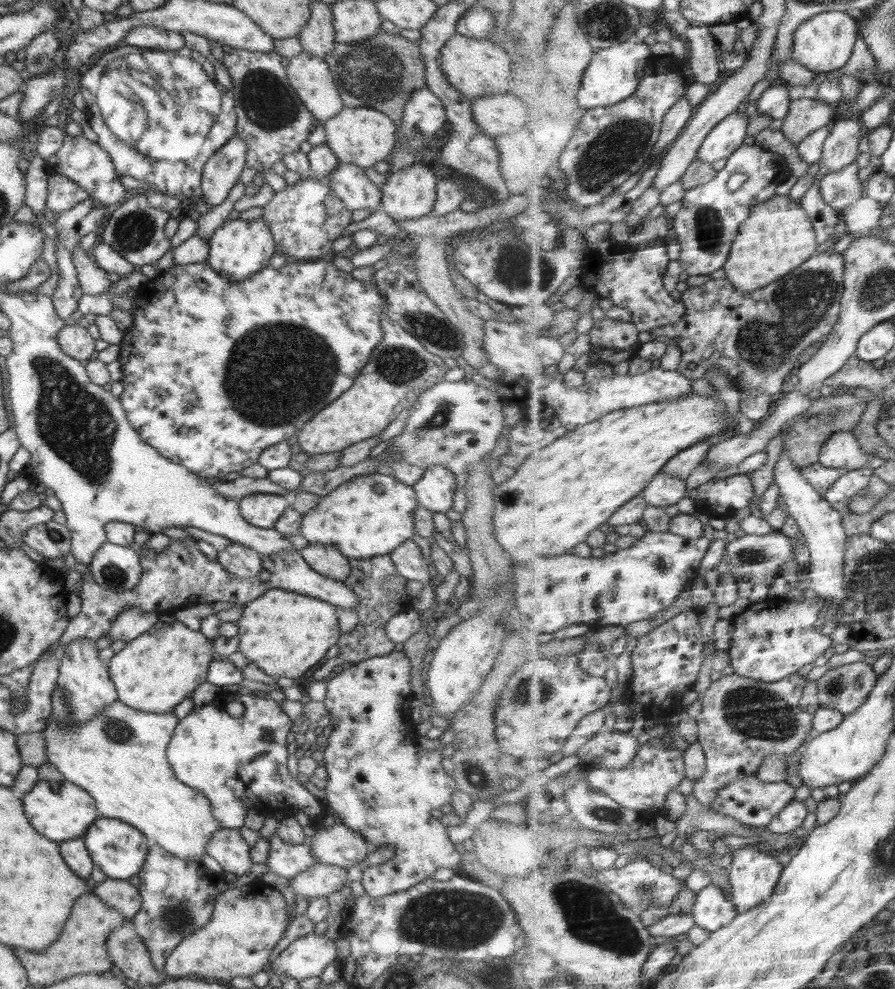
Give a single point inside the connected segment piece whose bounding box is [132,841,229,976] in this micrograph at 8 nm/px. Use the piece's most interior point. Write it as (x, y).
(178, 896)

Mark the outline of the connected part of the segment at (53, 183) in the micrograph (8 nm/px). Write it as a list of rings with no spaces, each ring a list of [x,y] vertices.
[[[53,173],[48,177],[46,207],[55,212],[56,216],[88,198],[90,198],[88,192],[68,177],[58,173]]]

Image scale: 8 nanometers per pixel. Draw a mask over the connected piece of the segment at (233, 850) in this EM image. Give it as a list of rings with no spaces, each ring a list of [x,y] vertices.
[[[222,826],[212,835],[205,852],[220,863],[224,872],[240,877],[248,875],[253,865],[250,849],[251,846],[242,838],[239,829]]]

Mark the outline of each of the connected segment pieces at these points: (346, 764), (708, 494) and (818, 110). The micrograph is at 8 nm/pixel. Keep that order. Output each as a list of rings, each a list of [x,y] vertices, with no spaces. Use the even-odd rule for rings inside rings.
[[[404,651],[366,658],[360,662],[350,664],[347,668],[344,668],[340,674],[333,674],[329,679],[326,679],[328,685],[326,699],[323,701],[327,710],[327,716],[330,718],[330,726],[332,726],[332,732],[326,742],[326,749],[324,750],[324,759],[322,763],[326,767],[328,777],[327,785],[323,788],[326,797],[325,807],[333,815],[340,816],[340,820],[342,820],[340,823],[344,823],[348,828],[360,833],[363,836],[363,839],[366,839],[366,842],[369,842],[372,849],[378,848],[380,845],[390,845],[395,848],[394,856],[390,859],[390,862],[396,864],[396,866],[392,868],[392,870],[394,870],[395,894],[399,894],[400,892],[408,890],[408,888],[411,888],[412,886],[416,886],[416,884],[422,882],[424,878],[434,877],[438,868],[449,868],[456,873],[462,873],[458,867],[461,854],[456,851],[456,847],[454,847],[455,844],[448,838],[446,826],[442,825],[439,819],[430,815],[430,811],[436,810],[436,808],[439,810],[448,809],[452,800],[453,792],[458,789],[457,784],[452,775],[449,775],[444,771],[442,763],[440,763],[443,758],[440,749],[433,752],[427,752],[418,745],[417,738],[419,737],[419,734],[416,734],[415,732],[416,723],[410,718],[410,703],[413,701],[414,697],[414,691],[411,688],[411,678],[411,663]]]
[[[748,474],[737,475],[722,481],[712,480],[694,490],[690,490],[687,496],[696,504],[697,513],[706,513],[709,517],[728,518],[733,516],[740,508],[751,506],[754,497],[754,482]]]
[[[800,98],[793,100],[788,116],[783,119],[781,130],[799,145],[810,134],[828,126],[830,120],[835,119],[836,110],[833,103],[820,98]]]

